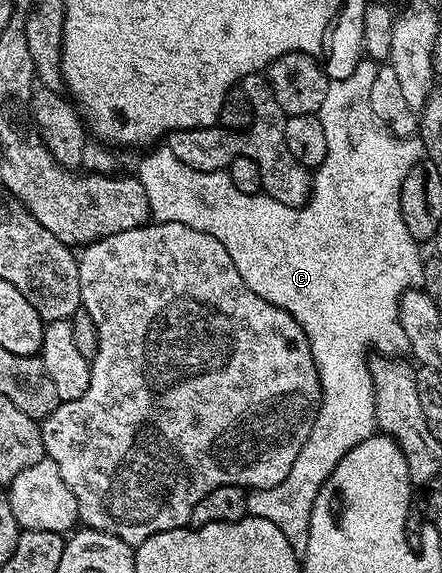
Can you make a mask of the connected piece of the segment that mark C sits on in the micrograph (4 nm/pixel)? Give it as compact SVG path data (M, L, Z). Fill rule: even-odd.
M359 60L351 74L331 81L328 92L324 96L324 104L320 104L317 112L320 124L324 124L324 137L328 139L328 152L321 164L313 171L310 196L304 206L285 205L266 192L256 194L240 192L240 188L236 188L236 184L232 184L226 170L200 172L196 168L188 168L188 164L180 164L180 160L176 160L176 156L169 148L162 148L162 150L151 149L146 152L151 152L151 154L146 154L139 160L138 170L136 170L136 177L140 180L140 184L144 184L144 193L148 195L148 208L154 222L179 222L188 228L196 228L200 232L220 240L220 244L224 244L228 256L232 256L232 264L236 264L236 272L240 272L246 287L252 292L256 292L256 296L268 300L268 304L288 312L292 316L292 320L296 320L296 324L302 326L304 336L308 340L312 360L316 364L316 372L322 385L322 400L318 412L314 416L314 423L310 426L308 440L304 440L304 448L300 448L300 452L296 452L296 460L292 460L292 468L288 468L288 476L284 476L284 480L280 480L280 484L263 490L250 490L246 496L248 500L247 515L251 518L263 518L270 521L271 524L276 524L276 528L280 528L281 534L286 537L288 544L292 544L292 548L299 556L305 554L308 548L308 528L312 516L312 504L316 500L324 480L328 480L328 476L332 474L336 464L340 464L340 460L344 460L344 456L348 456L348 452L352 448L356 448L356 444L368 440L376 432L374 381L370 375L370 362L368 357L366 358L366 353L369 352L370 346L375 346L378 349L377 353L382 356L402 356L407 353L408 347L404 336L404 328L398 323L398 303L401 302L402 293L405 290L415 289L422 280L424 254L418 251L421 250L419 243L414 241L414 237L410 235L404 224L404 216L400 212L400 188L404 184L404 176L408 176L408 172L415 164L423 161L424 151L422 143L417 137L396 137L379 122L372 112L370 107L372 80L376 80L378 67L379 63L373 60Z

